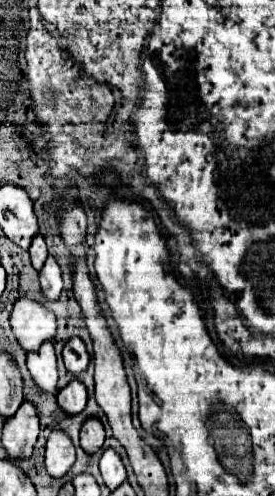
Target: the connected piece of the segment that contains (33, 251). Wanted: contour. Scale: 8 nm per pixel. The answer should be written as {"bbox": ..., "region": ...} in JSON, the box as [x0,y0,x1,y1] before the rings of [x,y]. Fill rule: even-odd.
{"bbox":[29,234,47,270],"region":[[[37,234],[31,242],[31,248],[29,248],[29,254],[31,254],[31,264],[35,270],[41,270],[41,266],[45,264],[47,260],[47,248],[45,248],[45,240],[41,234]]]}

